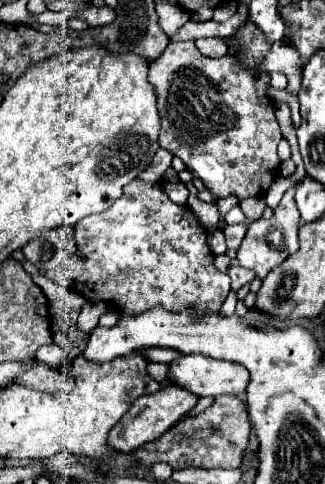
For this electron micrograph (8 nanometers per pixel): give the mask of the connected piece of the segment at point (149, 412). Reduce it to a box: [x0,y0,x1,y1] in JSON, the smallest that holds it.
[108,385,198,453]

